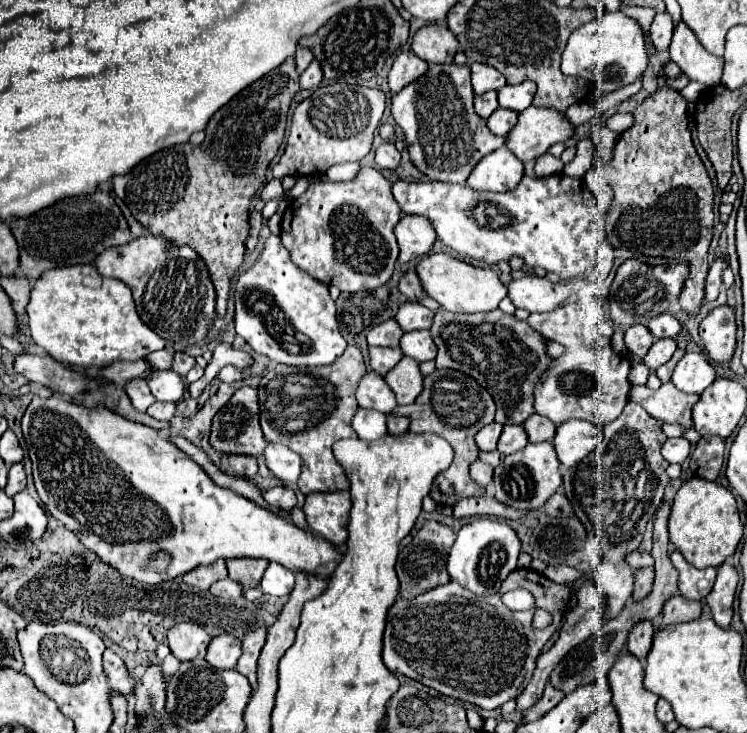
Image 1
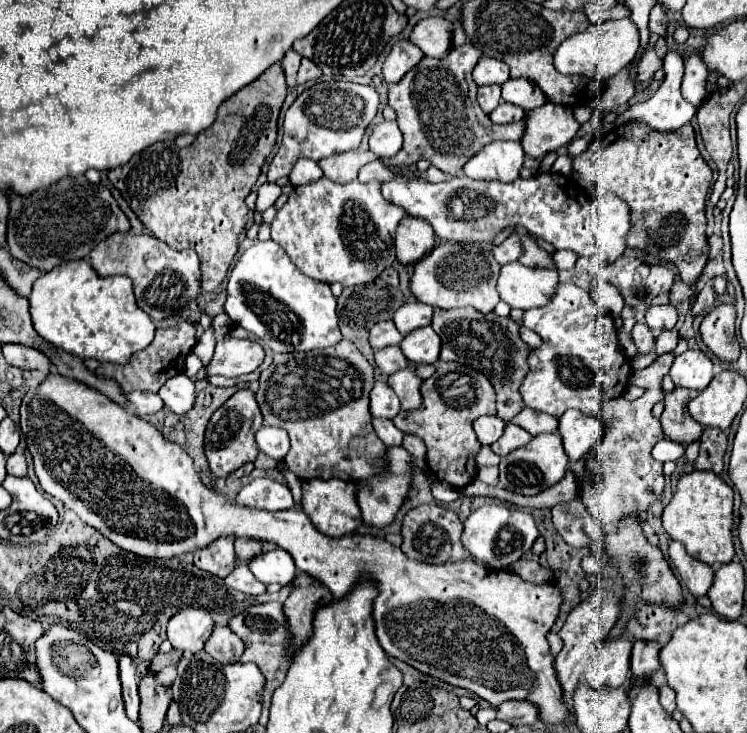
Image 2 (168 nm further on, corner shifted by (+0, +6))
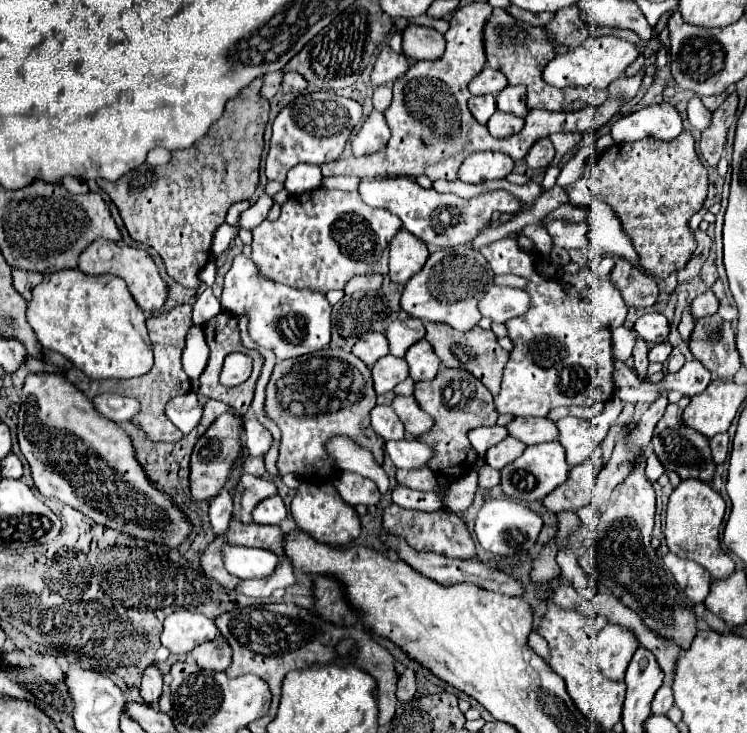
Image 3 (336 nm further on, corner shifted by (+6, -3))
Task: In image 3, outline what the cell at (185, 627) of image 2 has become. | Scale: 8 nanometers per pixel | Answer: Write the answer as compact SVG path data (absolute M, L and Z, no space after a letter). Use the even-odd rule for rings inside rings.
M176 611L166 617L164 631L160 635L162 645L172 653L190 653L196 645L216 639L218 627L202 613L194 611Z

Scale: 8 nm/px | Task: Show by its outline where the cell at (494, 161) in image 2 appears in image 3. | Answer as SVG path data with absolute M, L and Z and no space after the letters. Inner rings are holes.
M498 151L472 153L460 167L458 179L464 183L482 183L490 179L504 179L514 167L514 161Z

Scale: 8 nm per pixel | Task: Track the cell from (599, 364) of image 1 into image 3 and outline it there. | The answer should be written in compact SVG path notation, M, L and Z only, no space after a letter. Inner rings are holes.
M502 239L480 247L480 253L490 263L496 275L514 273L528 281L530 309L506 321L514 349L504 367L502 387L494 397L496 411L512 413L514 417L546 417L550 409L562 405L590 407L598 401L606 403L614 395L614 355L610 329L602 323L590 323L572 313L572 303L558 279L548 279L538 273L538 253L522 251L514 239Z

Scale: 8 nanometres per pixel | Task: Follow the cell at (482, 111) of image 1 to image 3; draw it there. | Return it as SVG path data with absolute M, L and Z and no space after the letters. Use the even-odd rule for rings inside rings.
M482 95L482 97L470 97L468 101L468 109L474 115L474 119L480 125L486 125L488 119L494 115L496 111L496 99L492 95Z

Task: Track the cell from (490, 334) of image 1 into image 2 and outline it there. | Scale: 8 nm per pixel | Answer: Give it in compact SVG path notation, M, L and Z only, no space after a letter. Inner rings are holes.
M434 308L432 328L442 340L440 360L458 362L458 364L476 368L478 372L484 372L484 376L488 376L488 380L496 390L498 418L502 418L504 422L510 422L518 412L524 410L526 404L520 396L520 382L528 374L528 352L532 352L532 348L526 342L522 342L518 334L520 322L512 320L510 316L498 316L494 312L482 314L482 312L476 312L476 308L456 308L456 310Z

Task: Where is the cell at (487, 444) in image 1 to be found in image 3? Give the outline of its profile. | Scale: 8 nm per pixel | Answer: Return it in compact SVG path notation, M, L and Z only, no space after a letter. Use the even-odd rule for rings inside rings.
M494 425L494 427L476 427L468 433L472 447L478 451L478 455L484 455L490 447L500 443L508 435L506 427Z

